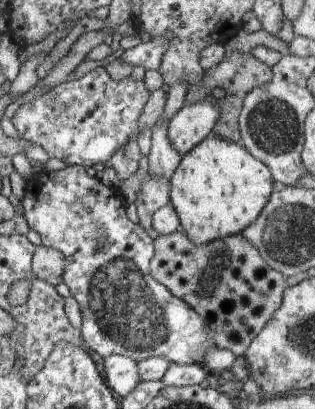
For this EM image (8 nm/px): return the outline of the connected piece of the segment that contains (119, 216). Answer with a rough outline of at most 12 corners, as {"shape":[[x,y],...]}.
{"shape":[[85,167],[21,201],[65,255],[104,359],[200,364],[206,320],[151,274],[154,241]]}

